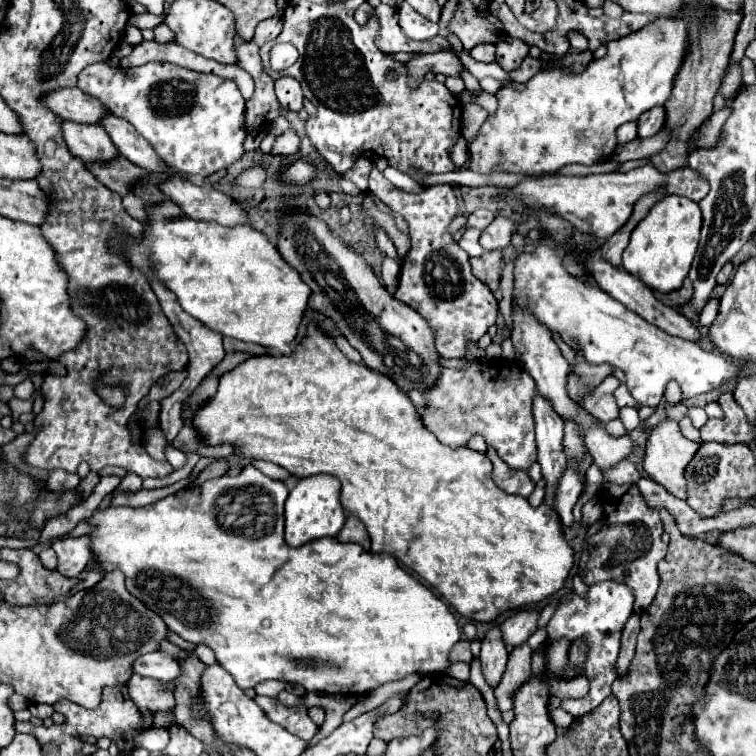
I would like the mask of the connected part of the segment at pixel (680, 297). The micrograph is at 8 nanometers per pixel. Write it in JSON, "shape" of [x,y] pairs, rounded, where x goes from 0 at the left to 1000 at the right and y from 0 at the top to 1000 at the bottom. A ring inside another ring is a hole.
{"shape":[[[909,368],[909,370],[903,370],[903,378],[898,381],[898,384],[893,384],[893,386],[882,386],[888,394],[893,394],[890,397],[890,402],[893,405],[888,405],[888,407],[898,407],[898,402],[906,402],[911,394],[914,394],[914,389],[917,389],[917,378],[914,378],[914,370]]]}

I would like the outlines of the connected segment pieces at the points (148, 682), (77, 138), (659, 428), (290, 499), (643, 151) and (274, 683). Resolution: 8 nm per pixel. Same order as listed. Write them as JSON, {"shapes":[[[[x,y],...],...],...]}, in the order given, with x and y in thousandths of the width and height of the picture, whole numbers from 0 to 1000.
{"shapes":[[[[173,892],[168,902],[168,913],[173,926],[181,931],[184,942],[192,947],[202,947],[210,939],[229,939],[231,923],[218,902],[208,902],[200,897],[187,897]]],[[[81,159],[81,175],[83,185],[89,188],[97,206],[107,212],[147,212],[155,206],[155,196],[149,193],[142,175],[136,175],[134,167],[126,164],[99,164],[94,159]]],[[[888,553],[874,556],[866,566],[858,569],[856,574],[856,590],[853,590],[853,611],[851,611],[851,624],[866,635],[869,640],[874,640],[885,653],[906,661],[906,632],[903,632],[903,622],[911,614],[911,608],[919,603],[925,593],[925,585],[909,582],[901,571],[898,571],[898,561]]],[[[419,627],[398,632],[382,651],[377,664],[377,717],[382,722],[401,722],[427,709],[446,709],[456,693],[456,680],[448,667],[448,635],[443,630]]],[[[872,175],[856,185],[851,183],[840,183],[819,196],[813,196],[813,206],[811,212],[816,214],[829,214],[829,212],[845,212],[845,209],[858,209],[861,204],[869,204],[882,188],[882,177]]],[[[351,899],[351,902],[343,902],[340,907],[337,907],[337,915],[340,918],[348,918],[348,921],[366,921],[369,915],[374,915],[377,913],[377,902],[372,902],[372,899]]]]}

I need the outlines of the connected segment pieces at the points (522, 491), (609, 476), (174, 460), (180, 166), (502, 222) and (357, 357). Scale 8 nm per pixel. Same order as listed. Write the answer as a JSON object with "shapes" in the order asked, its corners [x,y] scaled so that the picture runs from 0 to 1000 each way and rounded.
{"shapes":[[[[644,593],[644,603],[647,608],[652,611],[652,635],[655,640],[668,648],[671,653],[687,653],[692,659],[700,659],[708,640],[702,638],[702,632],[697,630],[694,622],[676,622],[660,603],[652,593]]],[[[824,608],[819,616],[798,624],[798,643],[803,640],[843,640],[848,632],[845,622],[835,608]]],[[[226,587],[221,590],[221,595],[218,595],[218,603],[221,603],[221,611],[231,619],[231,622],[237,622],[237,619],[242,619],[245,614],[247,614],[247,603],[239,598],[239,595],[234,595],[234,593],[229,593]]],[[[128,82],[104,98],[102,116],[112,124],[134,132],[152,153],[173,161],[184,177],[202,193],[224,225],[239,230],[276,233],[287,225],[303,222],[321,206],[324,172],[324,132],[308,106],[290,103],[284,98],[266,98],[226,82],[194,82],[179,90],[152,90],[142,82]]],[[[655,288],[639,307],[634,315],[634,323],[642,331],[660,331],[668,328],[676,320],[676,310],[684,304],[681,294],[676,294],[673,288]]],[[[446,444],[443,452],[446,452],[446,460],[448,460],[464,479],[478,479],[478,468],[456,450],[456,444]]]]}

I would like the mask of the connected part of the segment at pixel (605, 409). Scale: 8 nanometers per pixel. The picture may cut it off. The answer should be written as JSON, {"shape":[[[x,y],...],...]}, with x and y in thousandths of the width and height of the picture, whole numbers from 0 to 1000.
{"shape":[[[753,497],[753,521],[761,532],[769,532],[771,540],[776,540],[776,545],[782,545],[784,550],[790,550],[798,558],[806,558],[811,553],[819,550],[819,537],[816,529],[811,524],[811,519],[816,516],[819,503],[813,497],[803,497],[803,503],[798,503],[792,511],[787,513],[776,513],[766,497]]]}

